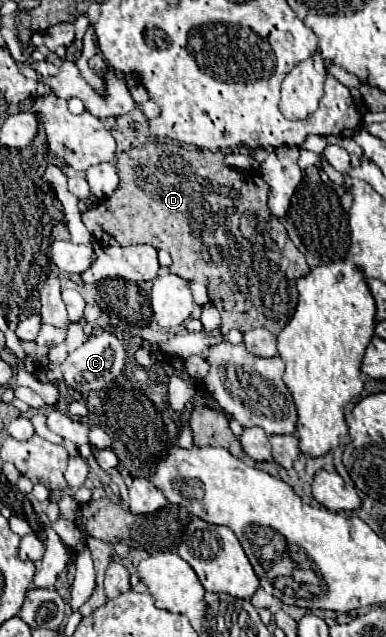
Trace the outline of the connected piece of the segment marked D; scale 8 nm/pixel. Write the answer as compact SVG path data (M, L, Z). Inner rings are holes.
M145 143L117 159L119 187L107 201L81 213L85 227L101 245L153 245L165 249L173 263L171 273L203 283L209 289L211 303L221 311L223 331L253 327L265 327L273 335L279 335L285 323L293 317L297 305L297 279L309 273L305 255L295 249L285 227L281 231L281 245L277 235L271 233L271 211L267 207L269 185L257 175L229 169L223 163L223 153L211 153L201 149L187 149L177 143Z

